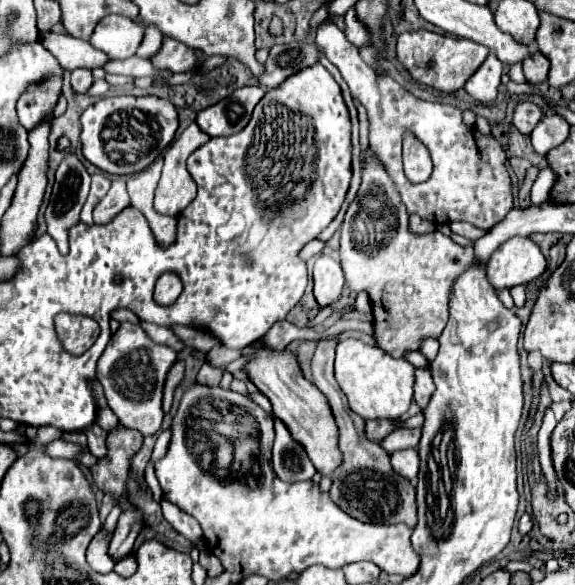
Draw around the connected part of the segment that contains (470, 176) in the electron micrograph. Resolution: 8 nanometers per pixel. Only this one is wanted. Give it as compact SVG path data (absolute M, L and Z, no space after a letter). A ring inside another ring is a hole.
M330 19L318 25L316 45L320 51L324 51L328 61L340 69L352 95L368 109L370 147L396 181L408 213L418 213L436 225L446 221L468 221L484 231L490 231L506 217L506 213L514 207L512 181L506 167L508 159L504 147L494 135L484 135L474 125L466 125L458 107L422 101L392 77L378 77L374 69L360 59L358 49L346 39L344 31L338 29ZM408 129L428 147L434 161L430 179L420 185L410 183L402 171L402 135Z

